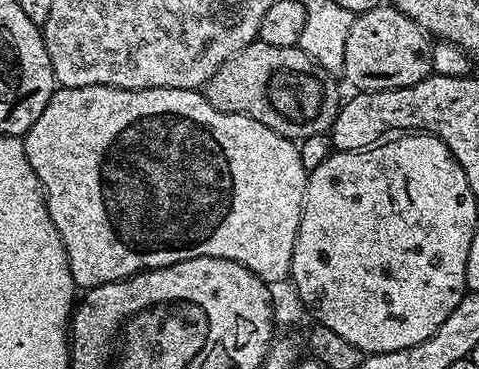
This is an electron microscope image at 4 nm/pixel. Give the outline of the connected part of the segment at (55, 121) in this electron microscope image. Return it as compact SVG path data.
M100 84L80 88L59 86L45 110L41 110L41 118L37 118L27 135L22 137L22 142L25 158L29 158L29 166L33 166L43 185L49 218L53 218L53 226L57 226L57 234L61 234L61 242L69 258L69 270L80 289L96 288L114 280L126 280L141 271L164 268L198 256L237 262L261 277L268 286L276 286L291 275L293 246L301 226L303 199L307 189L308 170L302 165L300 145L277 134L277 130L269 130L269 126L261 126L261 122L253 118L217 110L202 91L193 88L110 88Z

